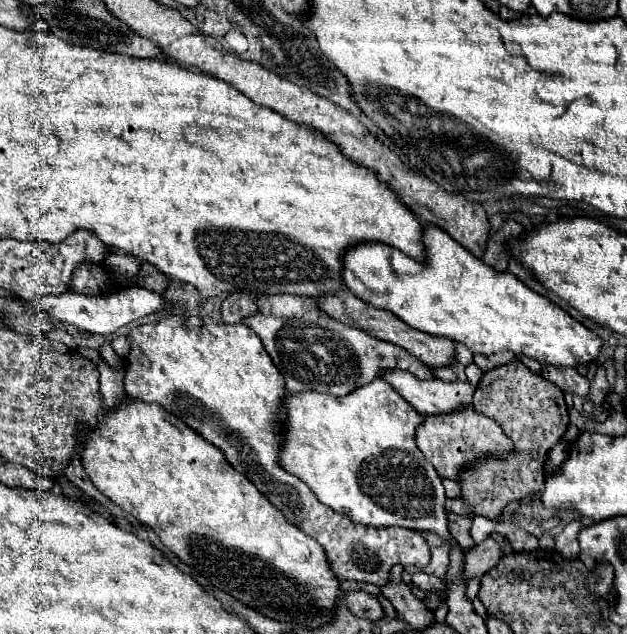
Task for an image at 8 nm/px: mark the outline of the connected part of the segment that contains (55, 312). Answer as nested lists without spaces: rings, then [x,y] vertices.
[[[133,286],[121,292],[113,292],[109,296],[81,296],[81,294],[73,294],[73,292],[65,292],[59,296],[41,296],[35,302],[43,312],[47,312],[51,318],[67,322],[77,326],[79,330],[87,330],[91,334],[113,334],[115,330],[131,324],[133,320],[139,320],[147,314],[159,312],[169,308],[169,300],[163,294],[157,292],[149,292],[147,288],[141,286]]]

